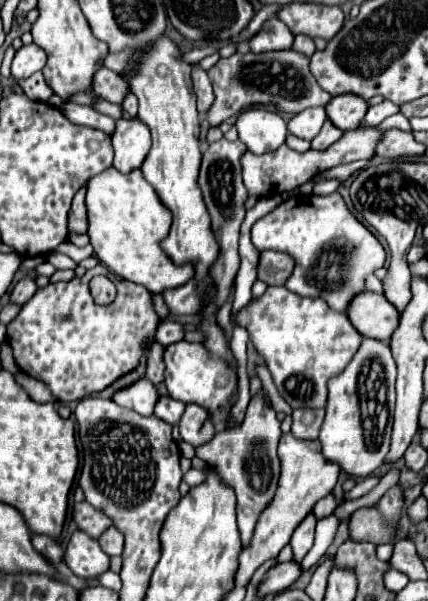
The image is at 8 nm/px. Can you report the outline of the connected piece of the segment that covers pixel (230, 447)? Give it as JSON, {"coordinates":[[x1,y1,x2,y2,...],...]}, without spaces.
{"coordinates":[[264,390,250,398,244,422,228,432,218,432,208,444,196,448,196,456,202,458,206,464,212,464,216,472,220,472,220,480,228,484,236,492,236,516,238,516,238,530,242,536,242,544,246,546,252,538,254,526,262,510,270,504,280,476,280,460,276,456,278,440,280,440,280,422,276,412,266,404]]}

